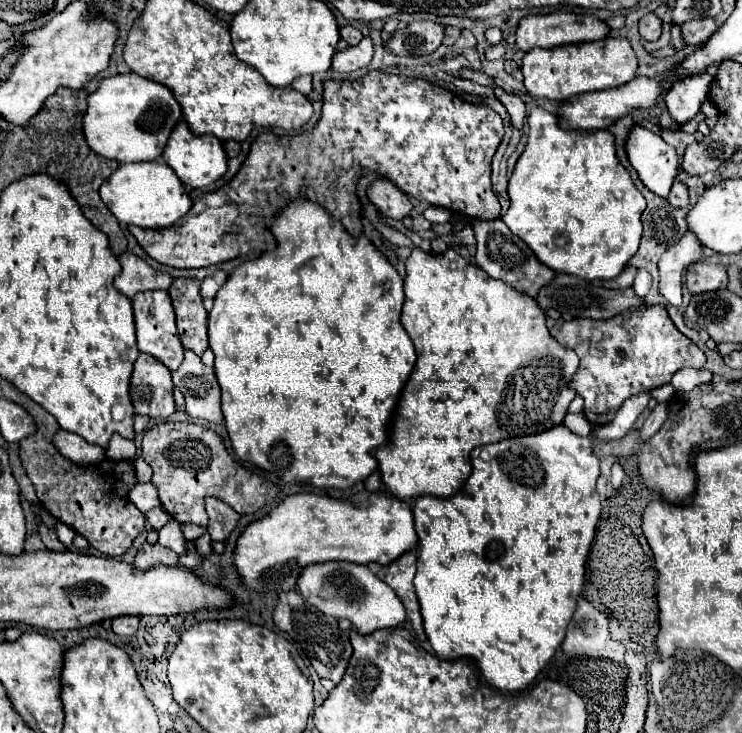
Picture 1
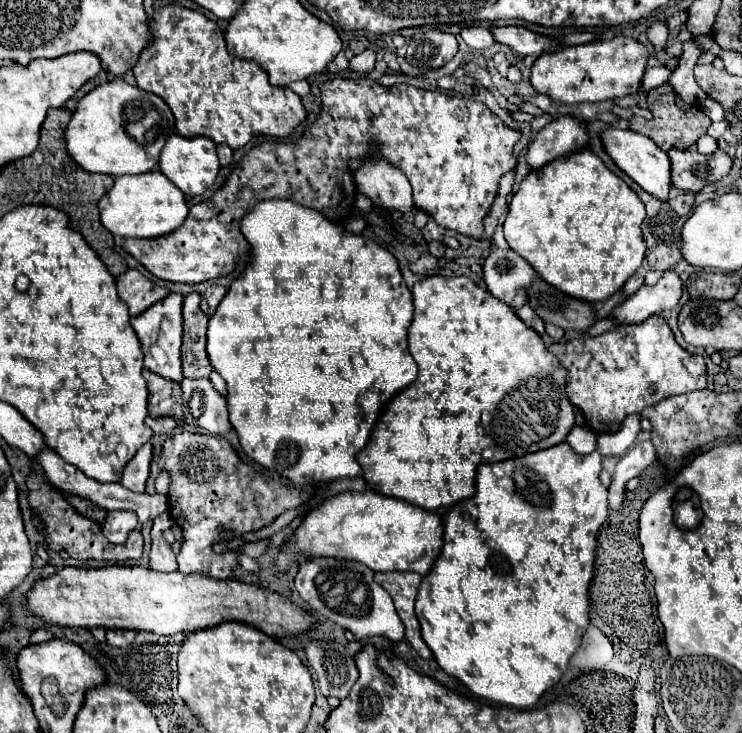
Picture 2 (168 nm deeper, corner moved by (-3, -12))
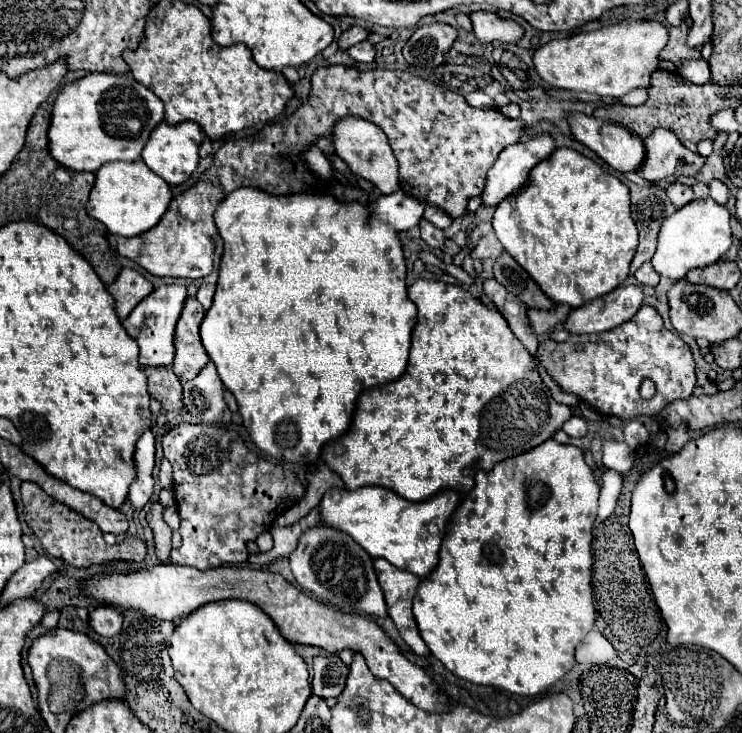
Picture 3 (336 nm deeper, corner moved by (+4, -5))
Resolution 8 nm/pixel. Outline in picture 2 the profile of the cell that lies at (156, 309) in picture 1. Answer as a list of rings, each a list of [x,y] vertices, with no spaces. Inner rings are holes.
[[[170,294],[164,300],[156,302],[152,308],[144,310],[136,318],[130,320],[132,328],[136,330],[142,352],[144,352],[144,368],[168,378],[172,382],[182,380],[182,364],[180,364],[180,344],[182,344],[182,296],[180,294]]]

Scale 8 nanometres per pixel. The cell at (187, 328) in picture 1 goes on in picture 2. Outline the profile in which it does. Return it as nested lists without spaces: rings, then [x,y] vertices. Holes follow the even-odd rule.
[[[200,294],[184,296],[184,338],[182,338],[182,370],[186,378],[208,378],[212,372],[206,354],[208,316],[200,310]]]

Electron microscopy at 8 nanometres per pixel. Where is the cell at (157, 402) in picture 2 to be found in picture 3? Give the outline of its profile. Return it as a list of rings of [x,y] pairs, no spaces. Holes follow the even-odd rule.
[[[171,365],[167,367],[143,367],[143,373],[149,379],[151,397],[159,399],[165,411],[177,413],[183,407],[183,387]]]

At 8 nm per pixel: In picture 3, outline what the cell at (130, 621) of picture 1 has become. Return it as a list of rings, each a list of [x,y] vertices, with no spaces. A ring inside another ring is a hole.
[[[99,605],[89,613],[89,625],[101,637],[113,637],[121,631],[123,615],[109,605]]]

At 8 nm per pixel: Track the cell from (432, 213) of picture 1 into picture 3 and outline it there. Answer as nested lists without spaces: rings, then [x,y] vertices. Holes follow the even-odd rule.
[[[239,187],[229,193],[215,209],[215,225],[221,235],[225,249],[219,265],[219,281],[211,309],[205,313],[201,323],[201,341],[207,349],[211,361],[217,365],[219,377],[223,385],[235,395],[239,403],[239,413],[243,417],[243,425],[247,427],[253,443],[271,455],[273,459],[283,459],[286,463],[302,466],[319,461],[321,445],[339,437],[349,429],[355,401],[361,391],[373,385],[389,383],[401,377],[409,359],[411,331],[417,323],[417,307],[407,297],[407,265],[403,257],[403,247],[399,241],[399,233],[415,227],[423,217],[423,203],[397,191],[391,195],[382,195],[369,205],[361,203],[337,203],[335,197],[327,197],[325,193],[293,193],[293,195],[269,195],[267,191],[259,191],[255,187]]]

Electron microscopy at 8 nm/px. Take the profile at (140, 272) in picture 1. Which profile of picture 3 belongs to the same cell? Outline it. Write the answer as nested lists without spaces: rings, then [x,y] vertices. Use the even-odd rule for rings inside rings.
[[[127,267],[119,273],[117,281],[107,289],[115,299],[115,313],[123,321],[135,309],[135,305],[153,291],[153,285],[143,275]]]

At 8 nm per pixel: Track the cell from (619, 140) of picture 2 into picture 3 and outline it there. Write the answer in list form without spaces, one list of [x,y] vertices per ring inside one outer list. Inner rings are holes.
[[[569,113],[567,115],[567,123],[571,127],[573,137],[583,143],[585,147],[589,147],[593,153],[597,153],[607,165],[611,165],[613,169],[625,173],[625,171],[637,171],[637,167],[641,165],[641,161],[645,159],[645,147],[643,141],[635,135],[629,133],[625,127],[615,125],[615,123],[607,123],[603,119],[597,117],[589,117],[583,113]]]

